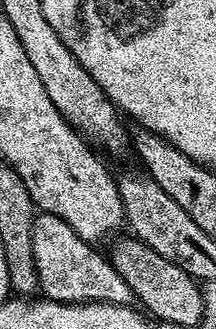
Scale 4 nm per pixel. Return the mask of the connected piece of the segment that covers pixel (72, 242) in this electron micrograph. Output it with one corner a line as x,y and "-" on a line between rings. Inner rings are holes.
40,212
32,221
34,232
34,266
38,270
40,292
49,300
66,302
67,304
85,304
86,302
114,302
115,304
132,304
134,297
130,286
126,286
122,276
114,270
107,255
99,251
99,247
86,243
62,218
49,212

